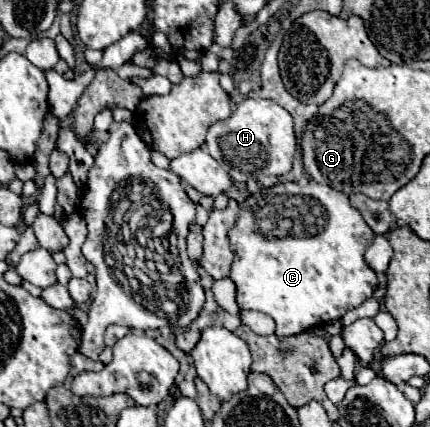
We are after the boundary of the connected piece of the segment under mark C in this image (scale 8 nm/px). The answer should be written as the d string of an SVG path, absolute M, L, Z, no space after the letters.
M307 180L303 186L287 182L285 194L267 190L267 196L249 196L241 206L239 220L231 228L229 238L235 254L231 280L237 286L237 304L241 310L257 310L271 316L277 324L277 336L295 336L309 328L339 320L347 310L357 308L371 298L377 288L377 276L363 258L375 234L363 216L349 206L347 194L341 194L331 186L321 186L313 180Z

